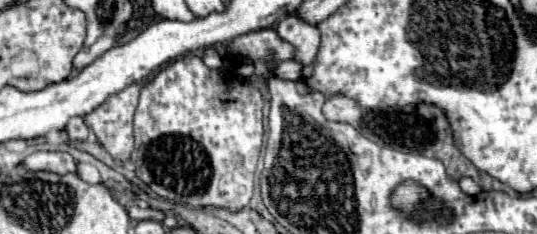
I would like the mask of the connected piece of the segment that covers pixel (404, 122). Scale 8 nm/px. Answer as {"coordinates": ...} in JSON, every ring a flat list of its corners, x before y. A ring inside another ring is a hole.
{"coordinates":[[332,96,324,104,324,116,334,122,348,122,358,132,362,132,366,138,380,146,388,146,398,152,418,152,428,158,436,158,446,166,446,172,450,178,460,180,462,176,474,178,474,182,482,190,494,190,494,178,490,178,486,172,478,172,474,164,462,156,462,152,454,146,450,124,444,116,444,112,434,104,410,104,404,108,390,108,386,112,380,110,362,110,358,102,346,96]]}

